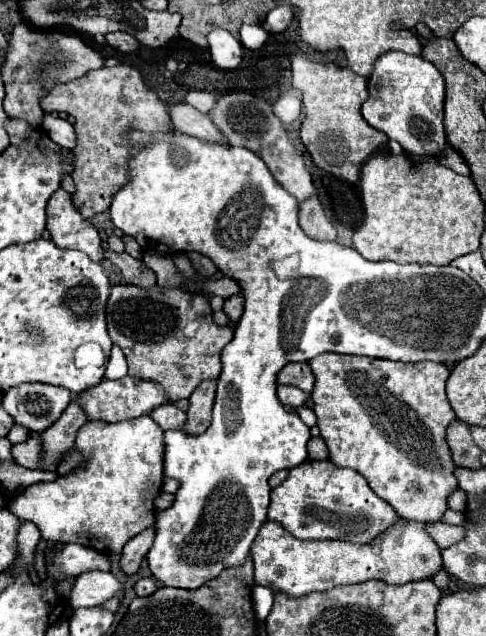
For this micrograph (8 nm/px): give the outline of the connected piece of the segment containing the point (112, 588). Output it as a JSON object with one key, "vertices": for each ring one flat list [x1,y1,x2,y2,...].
{"vertices":[[88,571,76,577,72,591,70,591,70,605,74,609,78,607,96,607,102,601,108,601,108,597,114,597,120,589,120,581,114,577,114,573,104,571]]}

